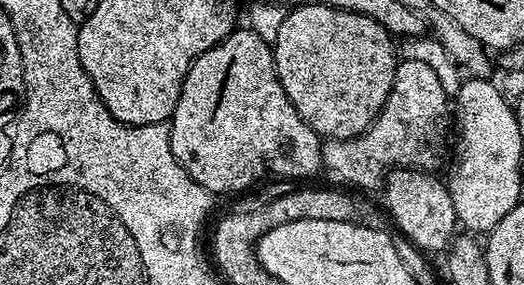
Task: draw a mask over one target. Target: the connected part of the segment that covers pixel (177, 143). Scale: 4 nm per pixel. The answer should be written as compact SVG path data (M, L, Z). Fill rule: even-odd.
M250 27L236 28L220 45L202 53L193 67L189 67L177 107L171 112L169 128L173 155L191 178L212 195L239 193L270 173L275 177L311 177L324 168L319 134L309 128L305 119L297 115L293 103L289 103L289 95L285 95L275 70L272 46Z

